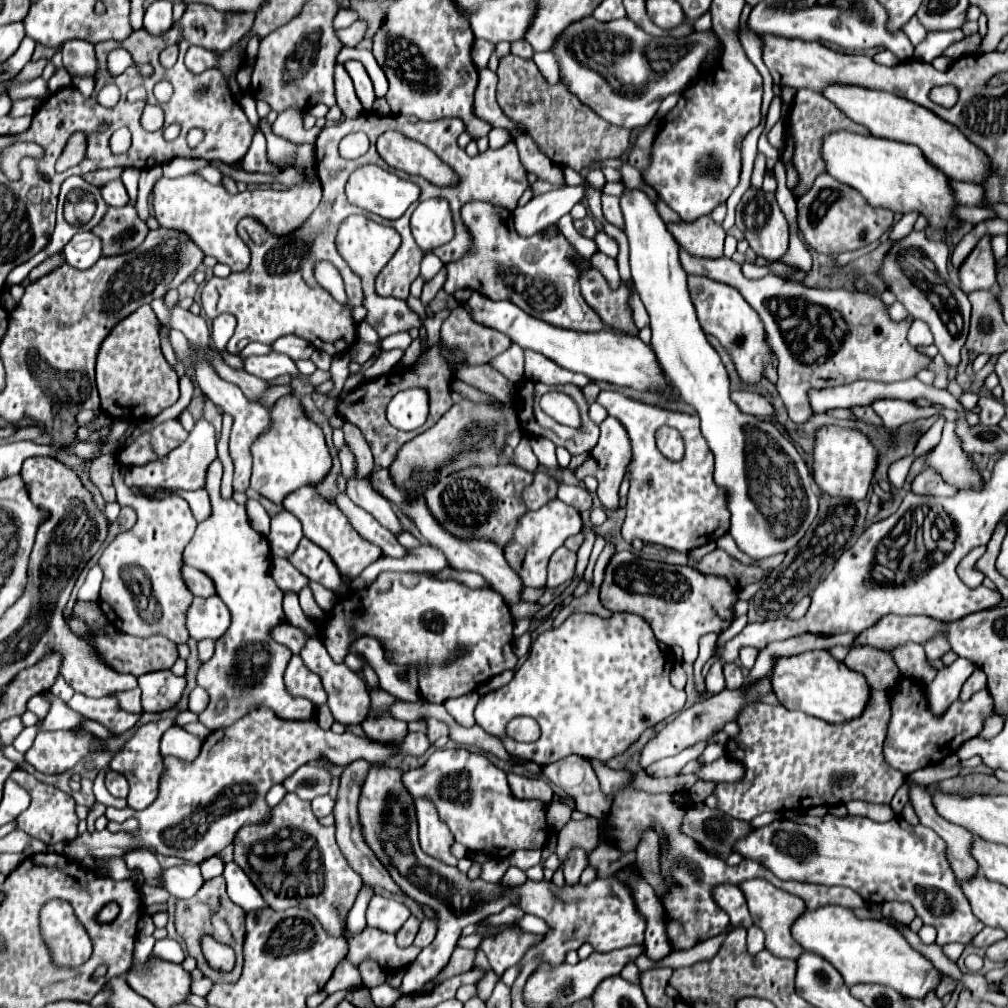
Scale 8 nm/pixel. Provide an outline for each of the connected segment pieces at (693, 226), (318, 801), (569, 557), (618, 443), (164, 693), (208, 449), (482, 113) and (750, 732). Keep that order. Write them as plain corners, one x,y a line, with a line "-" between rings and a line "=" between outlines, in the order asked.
702,216
694,222
668,224
668,232
676,238
682,250
696,258
722,258
726,232
710,216
=
318,796
312,800
312,812
320,818
320,816
328,816
334,808
334,800
330,796
=
565,546
558,548
550,558
548,564
548,588
556,588
564,582
570,582
576,570
576,553
569,551
=
606,418
602,424
600,424
600,440
598,444
588,452
586,460
574,468
574,476
578,480
584,480
584,476
594,476
598,480
598,498
600,502
604,504
604,508
618,508
618,488
620,488
620,482
624,478
624,468
626,468
626,462
630,460
630,440
628,440
628,434
624,430
624,426
616,420
616,418
=
158,670
138,676
138,686
142,690
142,708
146,712
164,712
180,702
186,678
174,676
170,670
=
194,396
186,410
196,420
188,438
176,450
170,450
164,458
146,462
146,466
128,466
128,470
126,470
126,484
128,486
138,486
138,488
144,486
144,488
154,488
154,490
156,488
198,490
204,486
206,468
216,458
216,432
214,432
214,426
204,418
204,398
202,396
=
484,68
480,70
480,80
478,80
478,88
476,88
476,100
474,100
474,112
478,114
478,118
490,122
494,128
506,128
510,130
512,136
518,136
522,134
522,126
514,126
514,122
510,122
498,102
496,102
496,82
498,82
498,76
496,72
=
856,648
850,650
850,654
844,660
846,666
862,672
866,680
870,680
872,698
870,706
864,710
862,718
856,718
854,722
846,722
846,726
830,726
818,718
806,716
804,712
792,712
784,706
754,706
750,714
742,714
738,718
740,734
736,738
730,738
726,744
726,756
732,760
740,760
746,768
746,776
740,782
720,782
716,788
718,796
718,808
732,818
738,820
752,820
764,812
782,812
782,810
806,810
812,806
834,806
844,804
848,800
866,800
876,804
890,804
894,792
904,784
904,774
886,766
882,756
882,744
888,732
892,706
888,690
894,688
902,680
902,672
896,666
896,662
890,658
890,654
874,648

